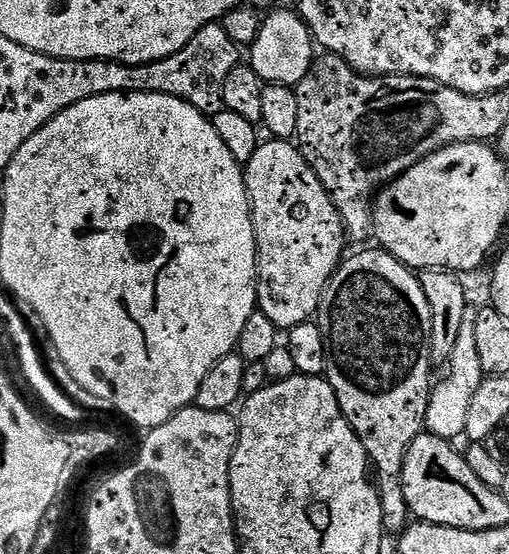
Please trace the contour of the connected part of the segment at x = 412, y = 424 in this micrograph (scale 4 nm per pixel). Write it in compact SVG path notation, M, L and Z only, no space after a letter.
M381 249L373 250L362 251L359 255L352 256L351 259L350 256L343 258L342 262L338 264L337 271L334 272L334 275L328 281L328 285L322 290L322 300L318 306L316 322L320 333L324 337L324 349L326 350L326 374L324 377L330 382L332 389L336 393L336 401L340 405L348 425L352 425L356 437L360 437L360 441L366 450L369 466L376 476L378 500L382 510L382 526L387 532L401 533L406 530L412 519L410 507L406 504L406 498L404 497L404 484L402 483L404 457L406 456L406 448L412 445L412 441L416 441L418 435L423 434L426 426L426 414L428 413L428 401L430 400L430 392L432 390L432 378L430 379L432 362L430 360L429 349L429 338L432 334L432 314L429 309L428 300L424 295L424 289L421 288L419 276L411 268L403 265L396 257L389 255L387 251Z

